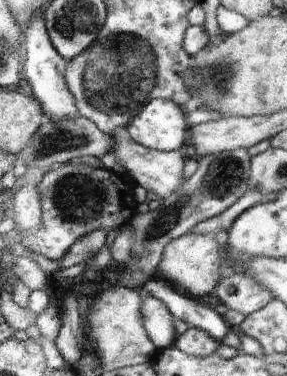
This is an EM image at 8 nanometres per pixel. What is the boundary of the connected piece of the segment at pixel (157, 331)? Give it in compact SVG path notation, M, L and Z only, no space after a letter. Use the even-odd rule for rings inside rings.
M143 292L141 310L143 311L145 330L152 341L156 343L159 351L171 347L177 334L173 326L174 318L164 303L153 297L151 293Z

